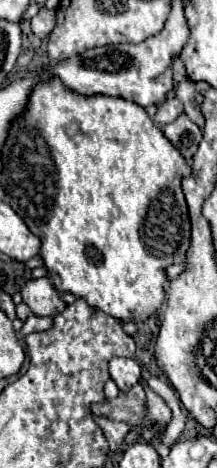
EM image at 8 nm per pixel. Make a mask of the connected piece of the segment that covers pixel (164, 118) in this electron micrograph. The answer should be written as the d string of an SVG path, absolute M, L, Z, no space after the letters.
M168 95L166 101L158 105L158 113L154 115L154 123L156 123L158 127L164 127L164 125L172 123L182 111L184 111L184 109L182 109L182 105L180 105L180 99L174 97L174 95Z

